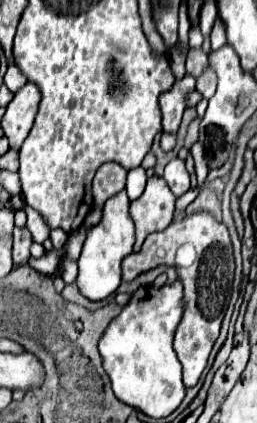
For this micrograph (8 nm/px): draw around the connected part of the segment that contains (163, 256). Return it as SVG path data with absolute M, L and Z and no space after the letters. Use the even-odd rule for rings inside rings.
M204 211L194 213L190 217L182 217L174 221L172 225L168 225L164 231L148 235L140 251L124 257L122 277L130 281L136 275L152 269L154 265L176 265L174 263L176 251L182 243L192 243L198 251L196 263L190 267L190 271L178 271L178 277L184 285L184 315L174 337L174 349L182 363L184 385L192 387L198 383L208 363L212 345L218 339L220 323L222 323L224 307L226 307L226 297L230 295L230 285L234 277L234 257L232 257L232 243L230 243L228 229L224 227L224 223L216 221L212 215Z

